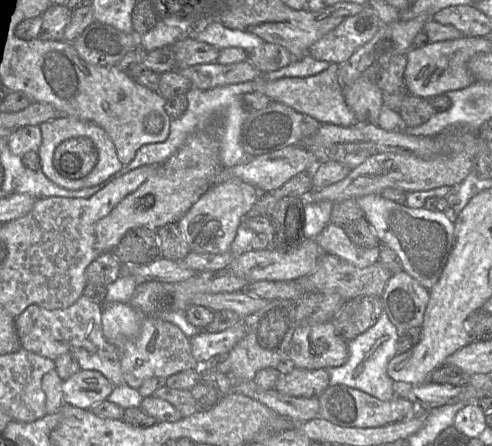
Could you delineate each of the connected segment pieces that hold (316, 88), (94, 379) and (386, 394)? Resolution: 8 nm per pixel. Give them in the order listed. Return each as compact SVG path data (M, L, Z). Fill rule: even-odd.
M331 64L319 74L308 77L285 77L277 80L265 80L262 74L254 79L255 91L272 101L285 104L295 111L311 116L321 124L353 126L359 121L346 104L343 88L337 77L337 64Z
M82 370L62 382L63 404L90 409L108 398L114 385L100 372Z
M384 311L372 327L348 342L348 360L342 366L328 369L330 376L329 385L346 385L361 390L382 401L395 398L394 381L387 373L387 365L389 361L398 354L398 338L399 333L397 328ZM383 336L387 336L387 340L381 343L378 349L370 356L369 350L372 346L375 346L374 344L377 339Z

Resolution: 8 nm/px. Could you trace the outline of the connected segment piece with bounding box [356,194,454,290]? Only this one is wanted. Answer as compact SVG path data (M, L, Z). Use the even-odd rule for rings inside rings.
M370 194L356 199L380 243L385 243L399 256L403 270L427 289L441 277L453 246L454 222L447 213L423 208L410 208Z

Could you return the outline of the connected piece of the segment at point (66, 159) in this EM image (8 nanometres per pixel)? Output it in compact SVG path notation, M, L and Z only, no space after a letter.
M86 137L69 138L61 142L53 154L53 166L63 177L80 179L88 175L98 160L98 150Z

